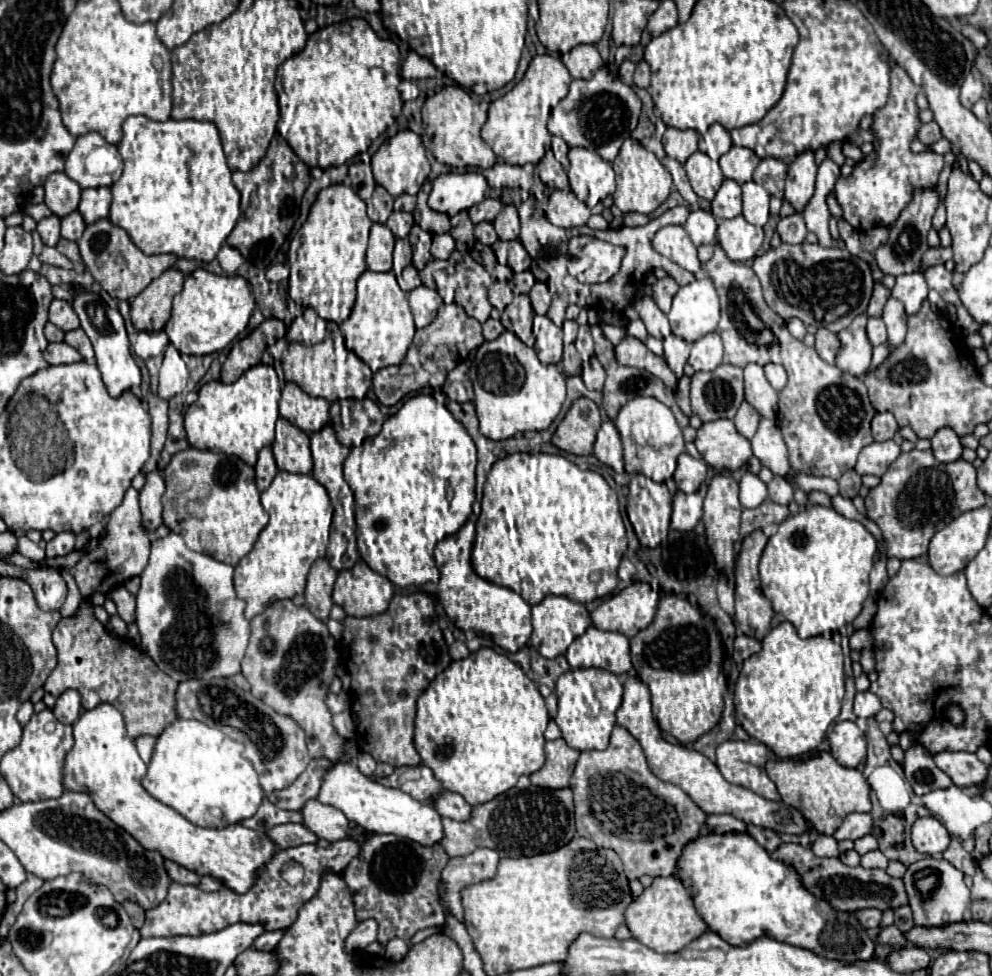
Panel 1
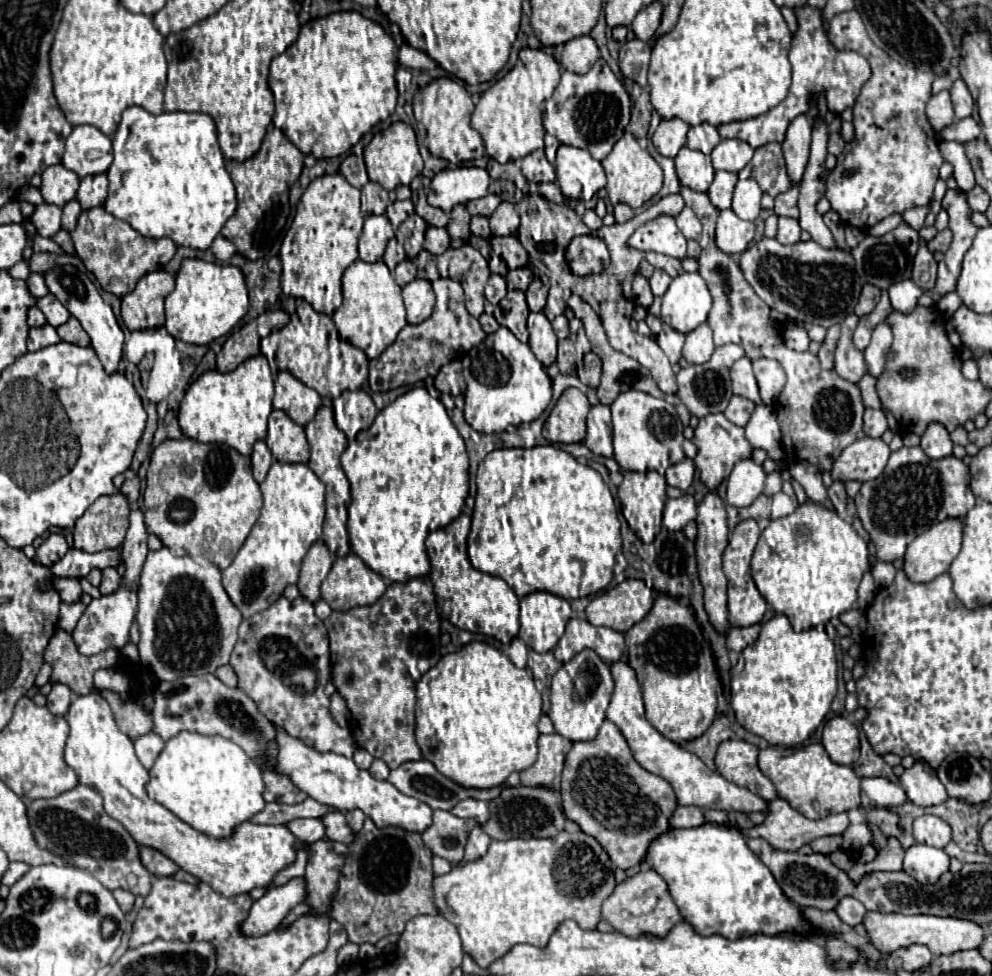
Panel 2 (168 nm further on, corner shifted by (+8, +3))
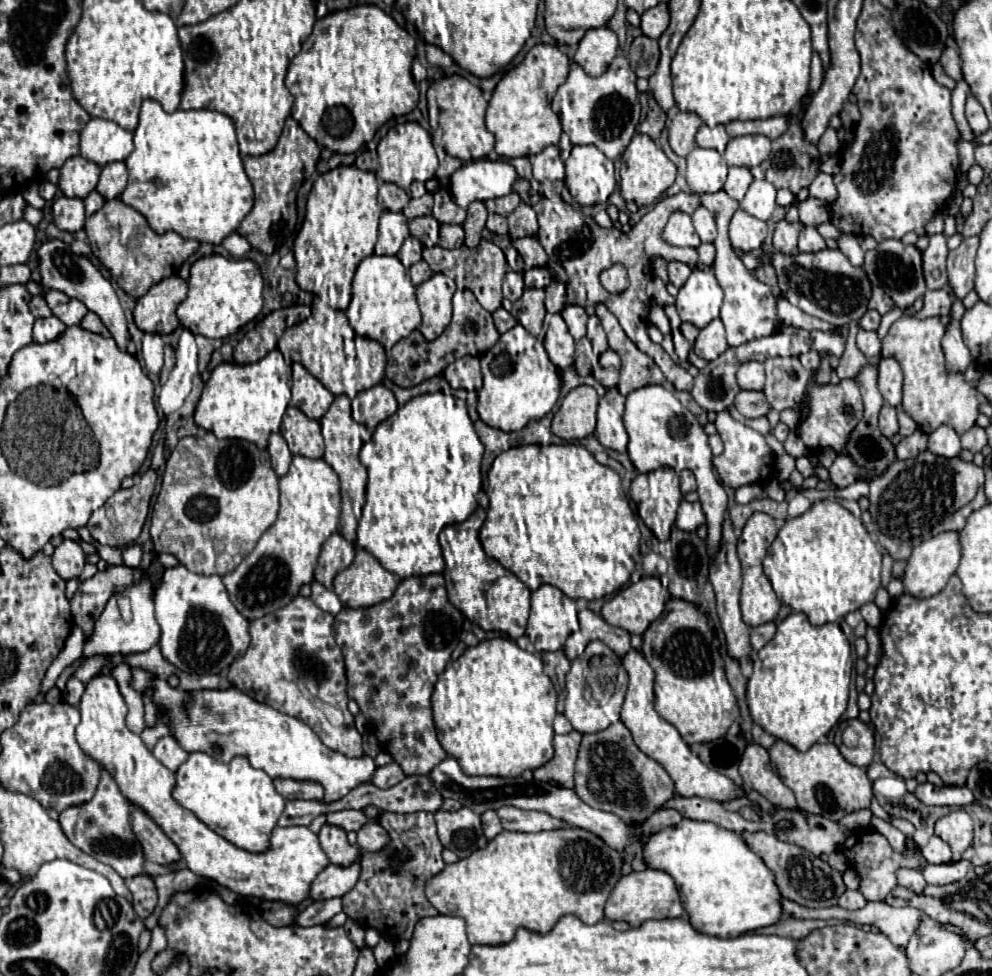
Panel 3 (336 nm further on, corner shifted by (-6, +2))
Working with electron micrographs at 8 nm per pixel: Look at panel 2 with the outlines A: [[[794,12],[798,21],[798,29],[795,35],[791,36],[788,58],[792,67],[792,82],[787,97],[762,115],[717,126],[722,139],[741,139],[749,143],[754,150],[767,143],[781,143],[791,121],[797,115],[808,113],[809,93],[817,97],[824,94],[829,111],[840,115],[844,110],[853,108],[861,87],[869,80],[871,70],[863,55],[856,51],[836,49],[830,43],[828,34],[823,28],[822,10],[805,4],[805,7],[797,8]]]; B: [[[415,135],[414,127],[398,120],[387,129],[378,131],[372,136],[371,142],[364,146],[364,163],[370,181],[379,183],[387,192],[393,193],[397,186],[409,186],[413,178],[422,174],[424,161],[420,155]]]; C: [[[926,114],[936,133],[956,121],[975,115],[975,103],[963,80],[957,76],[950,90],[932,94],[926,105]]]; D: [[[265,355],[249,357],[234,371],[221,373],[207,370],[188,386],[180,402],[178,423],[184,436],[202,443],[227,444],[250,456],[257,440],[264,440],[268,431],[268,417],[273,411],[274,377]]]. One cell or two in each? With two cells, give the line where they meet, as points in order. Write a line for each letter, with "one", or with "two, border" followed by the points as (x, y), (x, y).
A: one
B: one
C: two, border (950, 90), (950, 100), (956, 119)
D: one

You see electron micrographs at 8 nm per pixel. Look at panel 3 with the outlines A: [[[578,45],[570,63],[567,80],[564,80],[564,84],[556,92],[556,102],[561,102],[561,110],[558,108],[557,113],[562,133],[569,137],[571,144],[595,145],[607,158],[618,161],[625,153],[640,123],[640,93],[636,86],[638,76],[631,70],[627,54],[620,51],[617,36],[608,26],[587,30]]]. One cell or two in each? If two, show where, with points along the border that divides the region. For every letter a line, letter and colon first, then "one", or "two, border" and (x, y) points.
A: two, border (619, 50), (599, 75), (588, 75), (575, 62), (571, 62)

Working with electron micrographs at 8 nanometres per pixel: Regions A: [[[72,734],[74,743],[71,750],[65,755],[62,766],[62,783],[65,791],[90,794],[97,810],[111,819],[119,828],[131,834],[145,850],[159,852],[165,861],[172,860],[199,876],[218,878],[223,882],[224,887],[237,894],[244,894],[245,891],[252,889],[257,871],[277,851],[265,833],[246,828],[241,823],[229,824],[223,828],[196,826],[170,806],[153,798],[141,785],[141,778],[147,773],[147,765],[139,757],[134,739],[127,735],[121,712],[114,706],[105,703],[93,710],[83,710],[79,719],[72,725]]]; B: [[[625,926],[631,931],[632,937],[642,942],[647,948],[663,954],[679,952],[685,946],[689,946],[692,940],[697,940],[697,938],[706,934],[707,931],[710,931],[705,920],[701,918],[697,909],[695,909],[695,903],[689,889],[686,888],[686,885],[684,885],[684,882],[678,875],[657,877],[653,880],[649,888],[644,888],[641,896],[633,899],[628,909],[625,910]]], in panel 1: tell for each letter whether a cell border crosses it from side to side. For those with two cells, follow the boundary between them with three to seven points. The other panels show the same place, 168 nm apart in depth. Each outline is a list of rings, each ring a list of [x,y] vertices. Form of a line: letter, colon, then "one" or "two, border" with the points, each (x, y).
A: one
B: one

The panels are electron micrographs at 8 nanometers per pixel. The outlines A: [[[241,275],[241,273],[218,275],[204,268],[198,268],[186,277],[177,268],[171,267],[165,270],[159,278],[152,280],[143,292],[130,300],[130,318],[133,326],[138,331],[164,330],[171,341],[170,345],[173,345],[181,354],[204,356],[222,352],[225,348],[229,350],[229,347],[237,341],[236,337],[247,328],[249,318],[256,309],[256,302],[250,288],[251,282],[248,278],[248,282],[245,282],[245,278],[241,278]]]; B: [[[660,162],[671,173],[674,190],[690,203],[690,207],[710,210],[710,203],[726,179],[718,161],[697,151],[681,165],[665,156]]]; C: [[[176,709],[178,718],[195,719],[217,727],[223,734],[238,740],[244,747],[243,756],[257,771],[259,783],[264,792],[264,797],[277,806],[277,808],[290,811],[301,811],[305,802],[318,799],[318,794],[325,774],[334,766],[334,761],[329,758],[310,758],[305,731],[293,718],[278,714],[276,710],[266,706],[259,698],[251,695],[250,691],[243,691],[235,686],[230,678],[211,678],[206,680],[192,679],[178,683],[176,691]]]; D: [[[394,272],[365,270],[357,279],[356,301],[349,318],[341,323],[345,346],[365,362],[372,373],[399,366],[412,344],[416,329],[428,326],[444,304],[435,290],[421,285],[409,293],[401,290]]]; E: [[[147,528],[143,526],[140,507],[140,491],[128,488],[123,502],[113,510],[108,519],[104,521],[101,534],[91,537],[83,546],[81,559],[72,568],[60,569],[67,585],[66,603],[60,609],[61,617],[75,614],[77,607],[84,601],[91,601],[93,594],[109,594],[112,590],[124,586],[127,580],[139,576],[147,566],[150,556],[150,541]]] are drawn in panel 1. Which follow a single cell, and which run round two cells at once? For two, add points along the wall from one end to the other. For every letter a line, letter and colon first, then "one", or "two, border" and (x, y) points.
A: two, border (186, 277), (183, 280), (182, 288), (172, 298), (171, 312), (163, 326), (164, 329)
B: two, border (684, 165), (686, 177), (692, 190), (699, 197), (710, 202)
C: two, border (311, 759), (303, 771), (288, 786), (276, 789), (268, 797)
D: two, border (408, 293), (407, 303), (416, 328)
E: two, border (68, 568), (76, 584), (84, 600)

